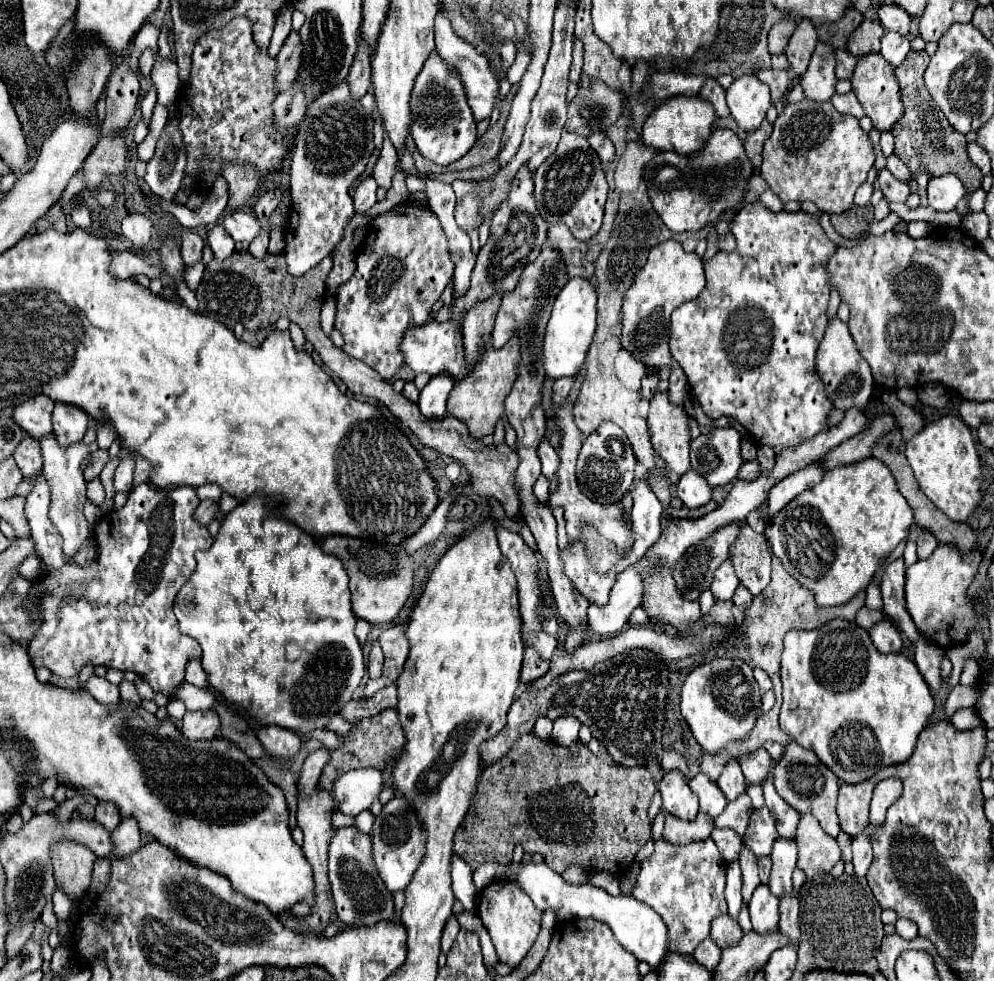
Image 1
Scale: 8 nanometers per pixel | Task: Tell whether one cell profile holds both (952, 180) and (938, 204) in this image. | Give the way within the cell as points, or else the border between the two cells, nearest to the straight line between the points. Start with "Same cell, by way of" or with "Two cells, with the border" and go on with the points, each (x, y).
Same cell, by way of (941, 203)

